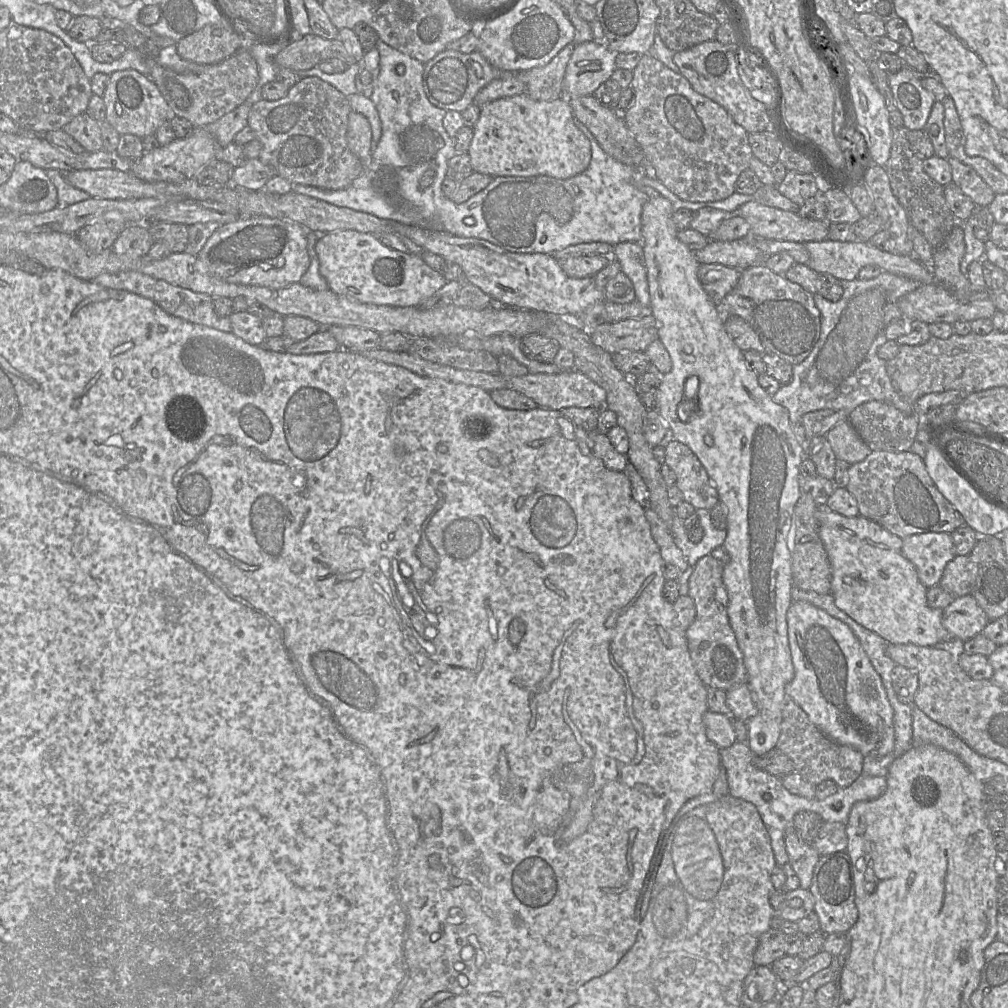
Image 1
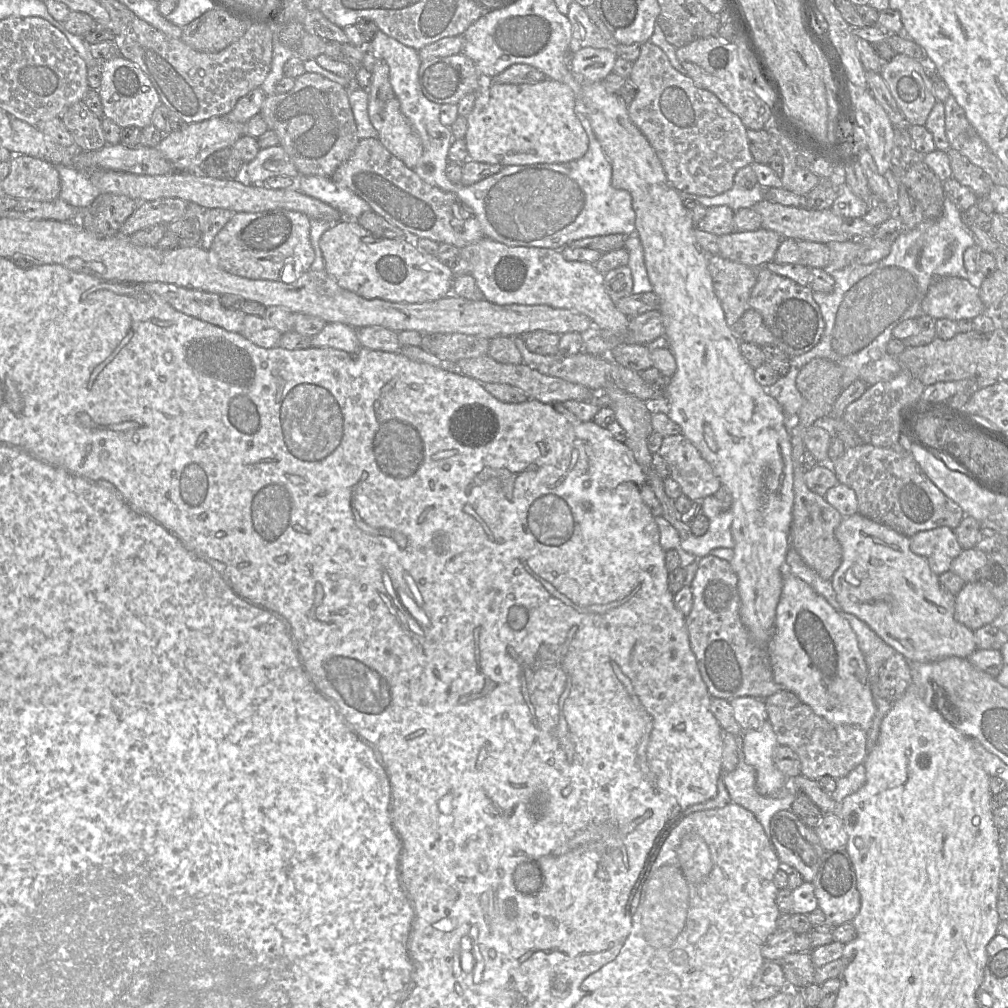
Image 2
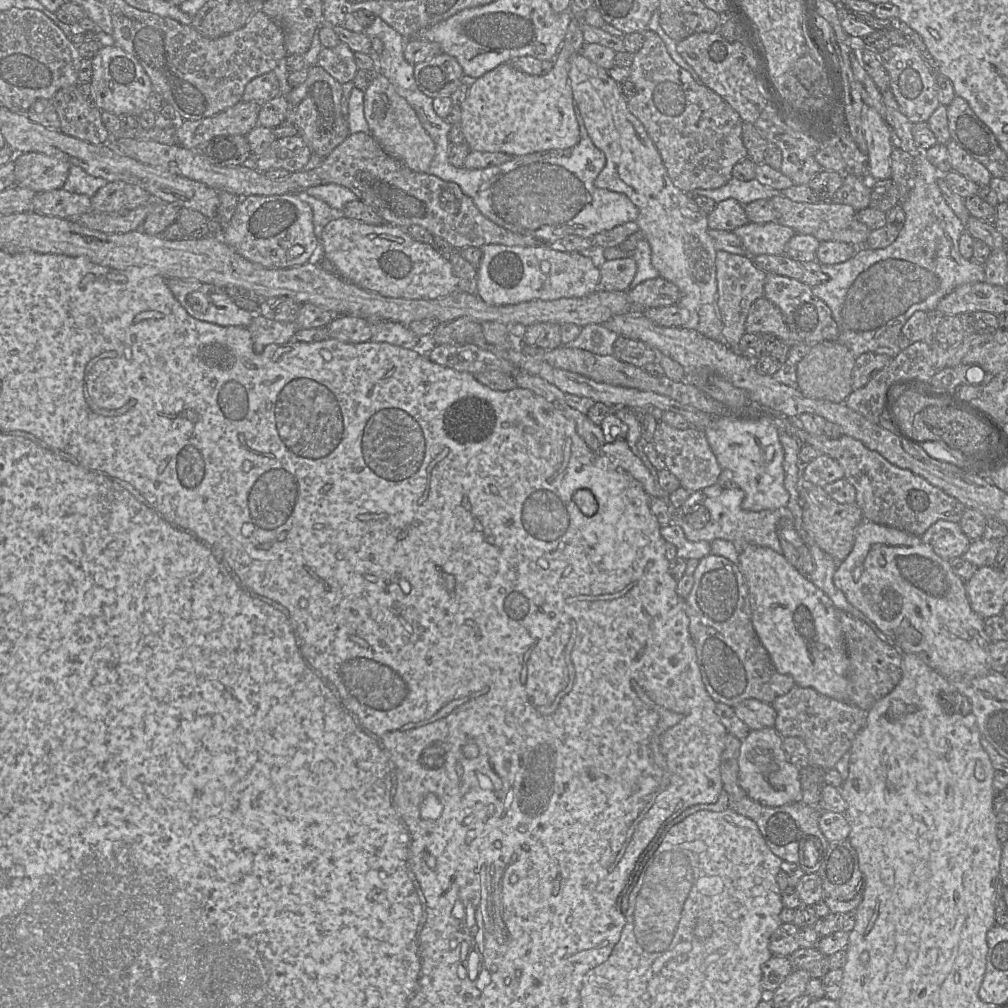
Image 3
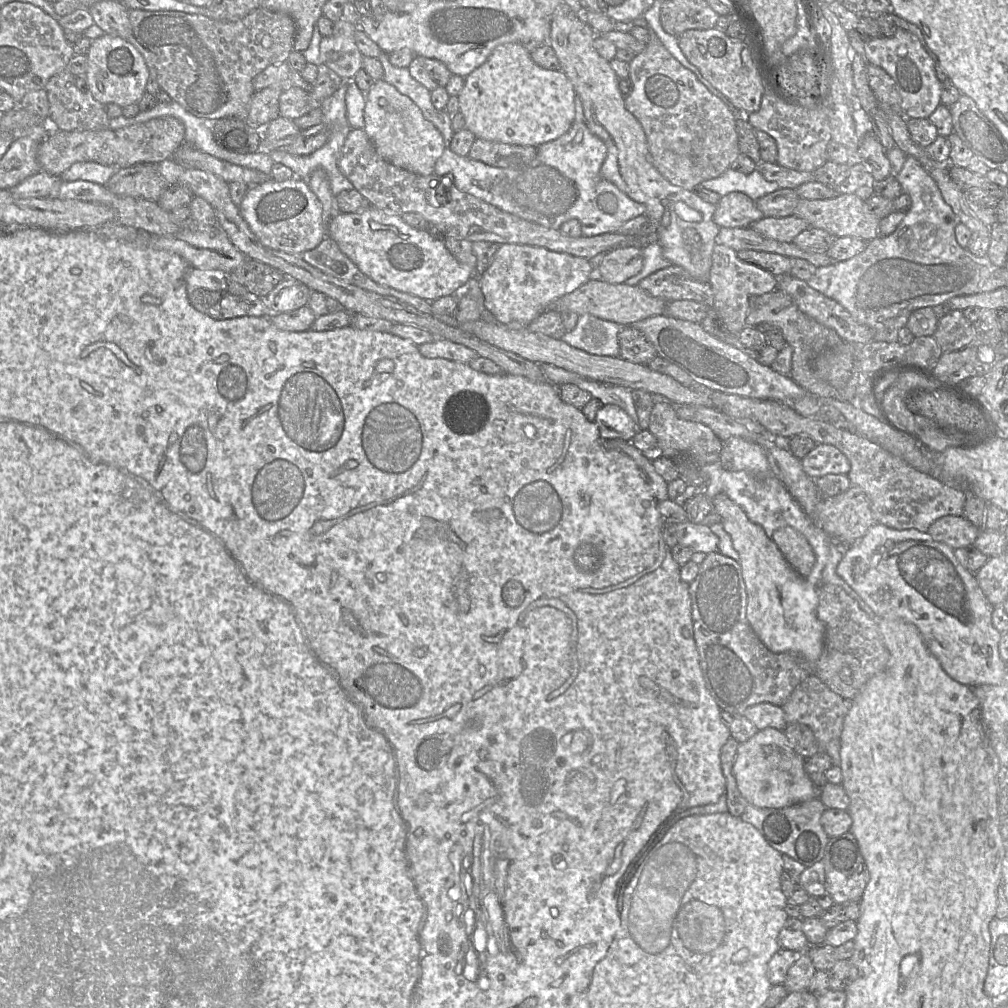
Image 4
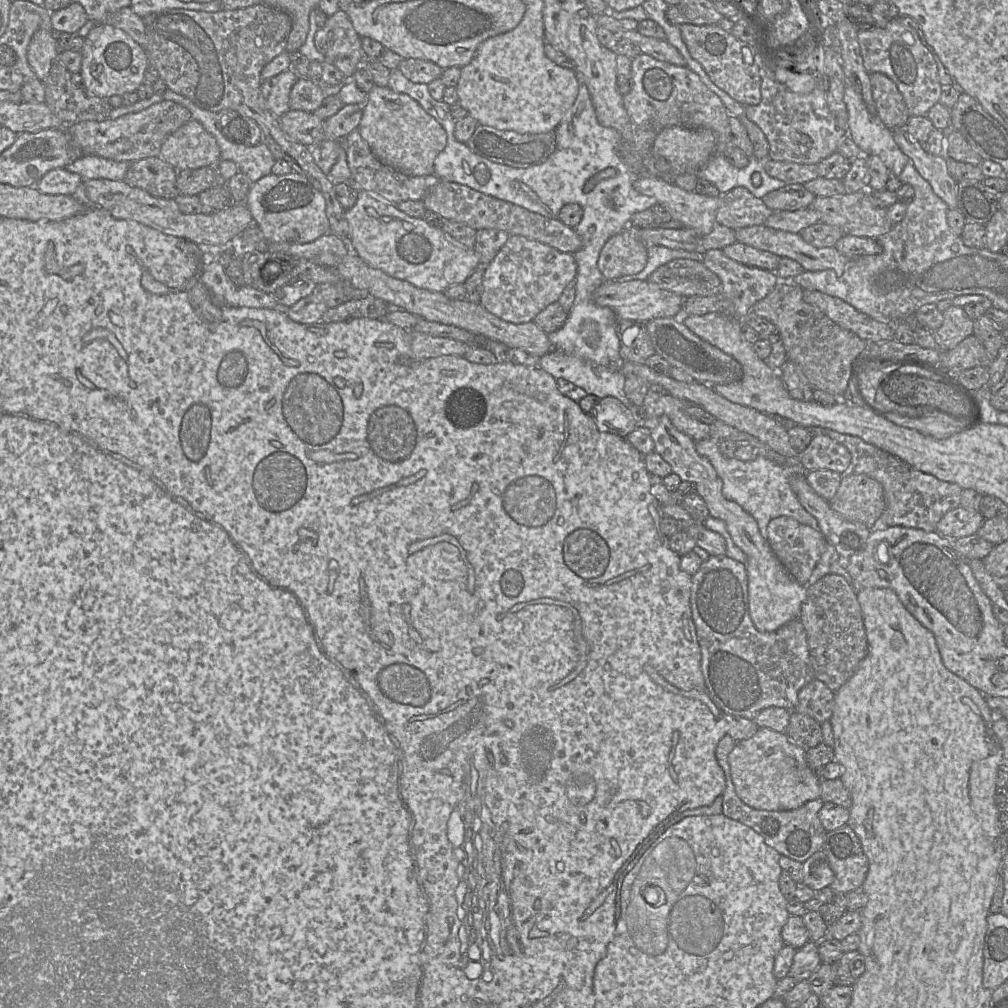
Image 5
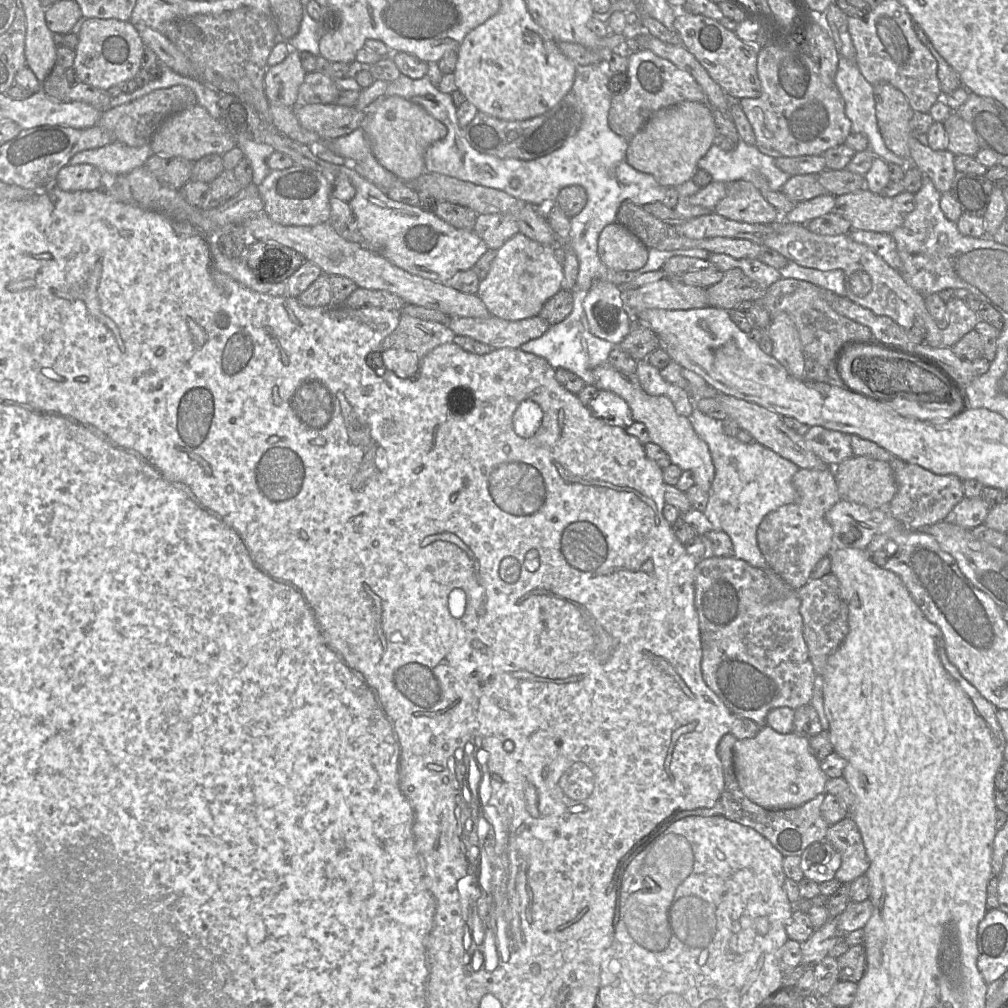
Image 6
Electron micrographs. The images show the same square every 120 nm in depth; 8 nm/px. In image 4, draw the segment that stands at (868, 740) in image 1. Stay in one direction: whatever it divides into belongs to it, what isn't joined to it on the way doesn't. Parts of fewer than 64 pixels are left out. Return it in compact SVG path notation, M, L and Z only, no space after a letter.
M717 494L711 503L739 554L747 594L746 618L752 630L771 652L792 653L814 666L822 654L825 639L825 626L817 617L817 586L809 584L791 567L764 529L751 522L727 495Z

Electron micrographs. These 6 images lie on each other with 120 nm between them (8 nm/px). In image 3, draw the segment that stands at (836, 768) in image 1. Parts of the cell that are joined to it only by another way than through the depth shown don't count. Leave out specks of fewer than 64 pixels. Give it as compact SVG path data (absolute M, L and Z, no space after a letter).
M795 685L786 694L777 697L771 705L776 711L774 728L783 737L798 737L809 751L809 764L824 770L835 768L841 757L850 751L852 742L858 732L864 727L867 712L849 702L843 702L820 694L813 688Z

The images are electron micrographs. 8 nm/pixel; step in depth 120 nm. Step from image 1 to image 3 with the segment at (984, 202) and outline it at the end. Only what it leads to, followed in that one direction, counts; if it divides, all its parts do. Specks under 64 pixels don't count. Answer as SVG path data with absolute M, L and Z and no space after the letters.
M952 139L946 147L953 171L965 176L980 187L990 184L992 176L984 165L970 156Z

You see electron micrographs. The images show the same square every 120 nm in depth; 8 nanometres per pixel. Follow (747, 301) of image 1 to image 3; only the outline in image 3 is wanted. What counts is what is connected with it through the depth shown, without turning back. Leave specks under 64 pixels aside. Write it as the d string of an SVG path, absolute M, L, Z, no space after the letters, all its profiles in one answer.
M767 273L764 297L781 311L789 329L797 335L797 343L816 344L822 341L836 341L838 327L827 304L815 296L812 287L802 281L786 276Z

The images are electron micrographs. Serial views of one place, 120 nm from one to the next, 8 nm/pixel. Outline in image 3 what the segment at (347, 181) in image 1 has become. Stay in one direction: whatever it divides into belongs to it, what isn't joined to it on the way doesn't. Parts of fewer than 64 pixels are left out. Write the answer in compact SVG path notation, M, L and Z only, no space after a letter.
M315 65L308 67L306 81L285 95L288 103L286 121L297 128L297 135L304 140L312 155L322 159L327 158L351 134L341 111L342 93L342 84L321 66Z

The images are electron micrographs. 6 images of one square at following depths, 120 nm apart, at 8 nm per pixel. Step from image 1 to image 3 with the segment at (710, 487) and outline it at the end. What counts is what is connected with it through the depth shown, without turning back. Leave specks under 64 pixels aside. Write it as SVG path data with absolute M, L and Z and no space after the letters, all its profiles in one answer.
M659 419L651 442L665 462L666 468L677 477L680 486L687 491L702 491L717 482L722 469L710 448L703 429L693 426L677 429Z

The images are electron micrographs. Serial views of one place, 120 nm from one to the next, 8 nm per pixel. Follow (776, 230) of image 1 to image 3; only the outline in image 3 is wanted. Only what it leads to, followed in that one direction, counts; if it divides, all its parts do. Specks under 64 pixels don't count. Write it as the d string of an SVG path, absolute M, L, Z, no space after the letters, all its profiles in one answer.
M782 194L771 198L771 203L777 213L776 222L792 228L796 234L814 236L822 241L841 241L855 247L864 246L871 230L856 218L857 211L850 205L838 204L832 201L818 203L795 202Z

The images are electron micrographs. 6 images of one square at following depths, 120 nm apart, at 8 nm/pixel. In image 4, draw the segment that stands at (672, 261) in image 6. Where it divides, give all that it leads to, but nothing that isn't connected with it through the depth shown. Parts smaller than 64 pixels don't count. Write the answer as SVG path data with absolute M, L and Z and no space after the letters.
M670 265L647 276L638 286L649 295L665 300L700 302L712 308L713 292L709 282L694 279L681 266Z

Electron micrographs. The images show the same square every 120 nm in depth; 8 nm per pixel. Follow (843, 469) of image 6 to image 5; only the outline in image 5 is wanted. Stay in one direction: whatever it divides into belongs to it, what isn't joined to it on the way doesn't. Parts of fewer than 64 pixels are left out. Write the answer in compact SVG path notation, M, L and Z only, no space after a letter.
M844 474L836 494L828 503L843 518L874 529L880 525L880 517L885 510L884 490L877 480L865 474Z

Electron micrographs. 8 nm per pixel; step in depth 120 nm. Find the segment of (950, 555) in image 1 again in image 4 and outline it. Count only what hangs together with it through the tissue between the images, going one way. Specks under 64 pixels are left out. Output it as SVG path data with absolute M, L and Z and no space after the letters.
M947 515L933 522L927 531L935 541L952 549L973 545L980 529L962 516Z

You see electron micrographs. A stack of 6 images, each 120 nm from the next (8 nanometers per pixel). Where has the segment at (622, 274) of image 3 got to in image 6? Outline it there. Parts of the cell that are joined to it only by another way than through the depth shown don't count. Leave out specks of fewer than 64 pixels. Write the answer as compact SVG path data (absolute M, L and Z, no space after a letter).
M612 223L601 232L598 254L604 265L612 271L635 271L648 260L648 248L626 227Z

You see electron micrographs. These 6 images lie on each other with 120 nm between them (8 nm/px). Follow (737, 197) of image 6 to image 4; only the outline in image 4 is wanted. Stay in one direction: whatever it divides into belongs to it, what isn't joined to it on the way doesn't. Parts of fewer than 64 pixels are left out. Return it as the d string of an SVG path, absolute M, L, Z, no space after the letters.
M731 192L720 198L713 220L720 228L748 228L763 217L755 201L742 192Z

